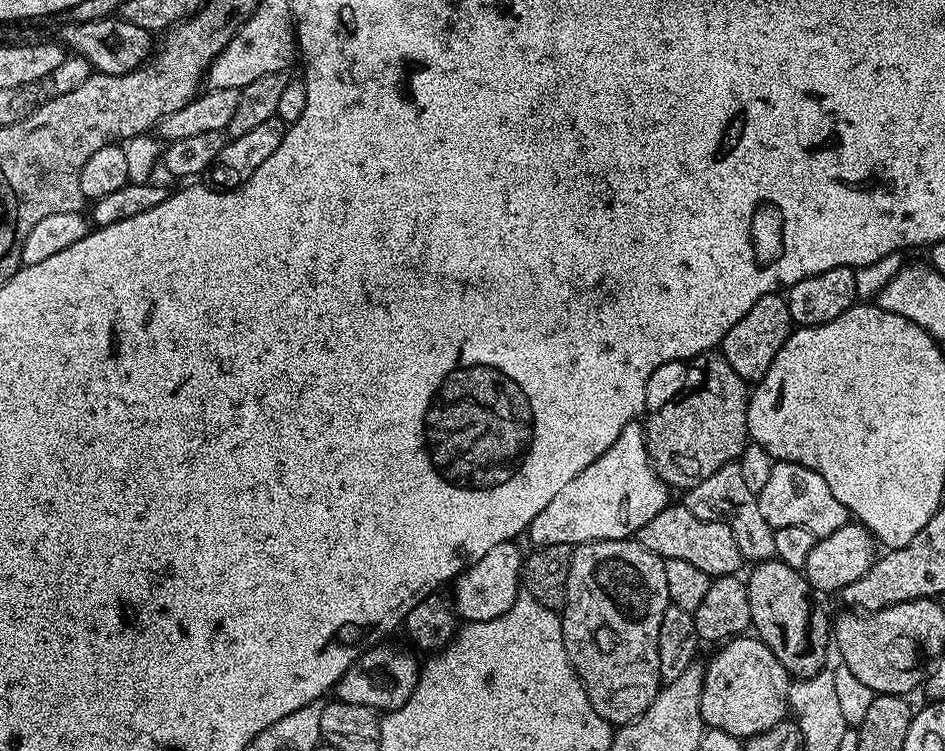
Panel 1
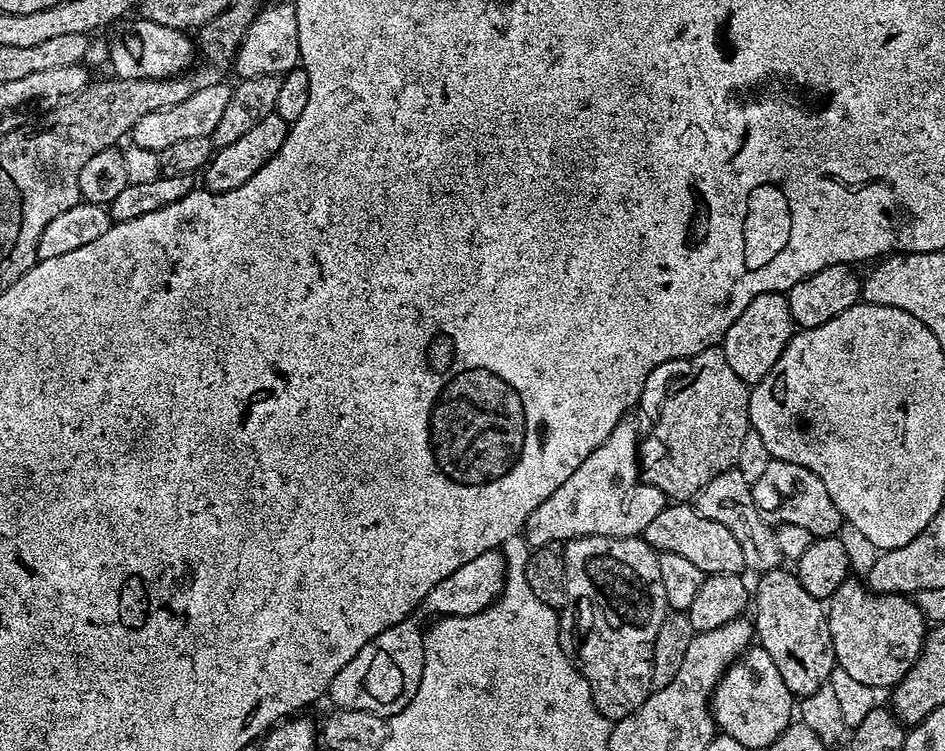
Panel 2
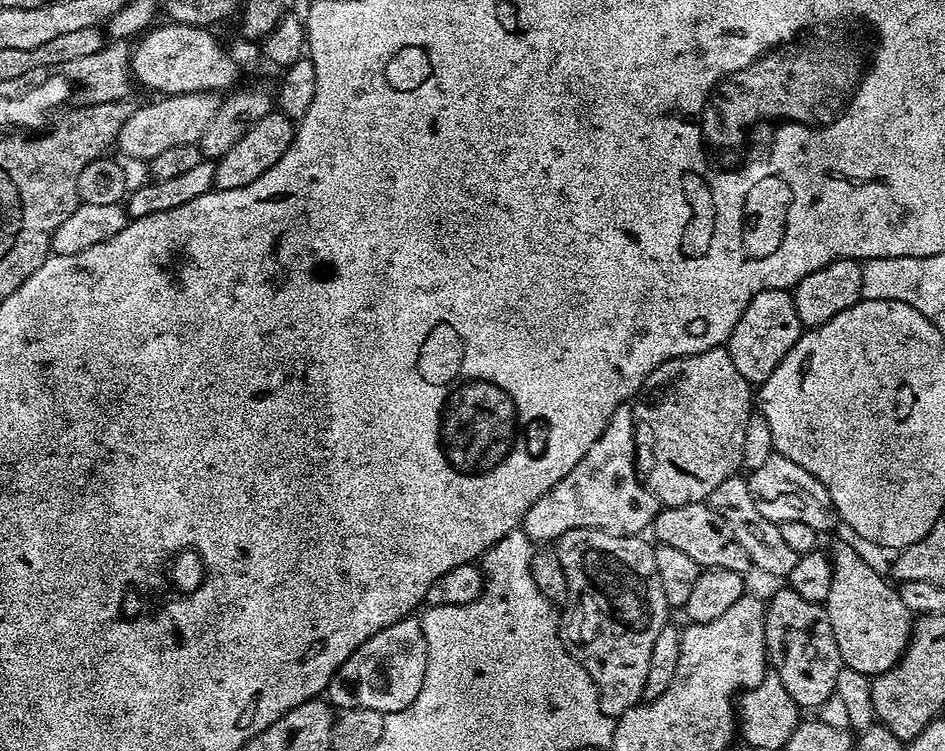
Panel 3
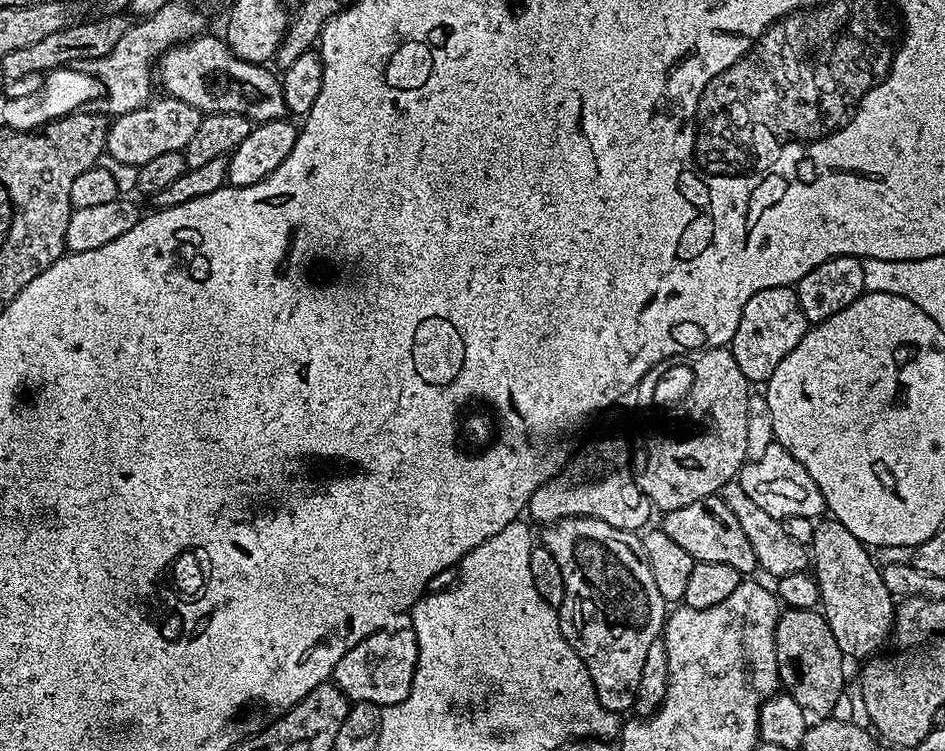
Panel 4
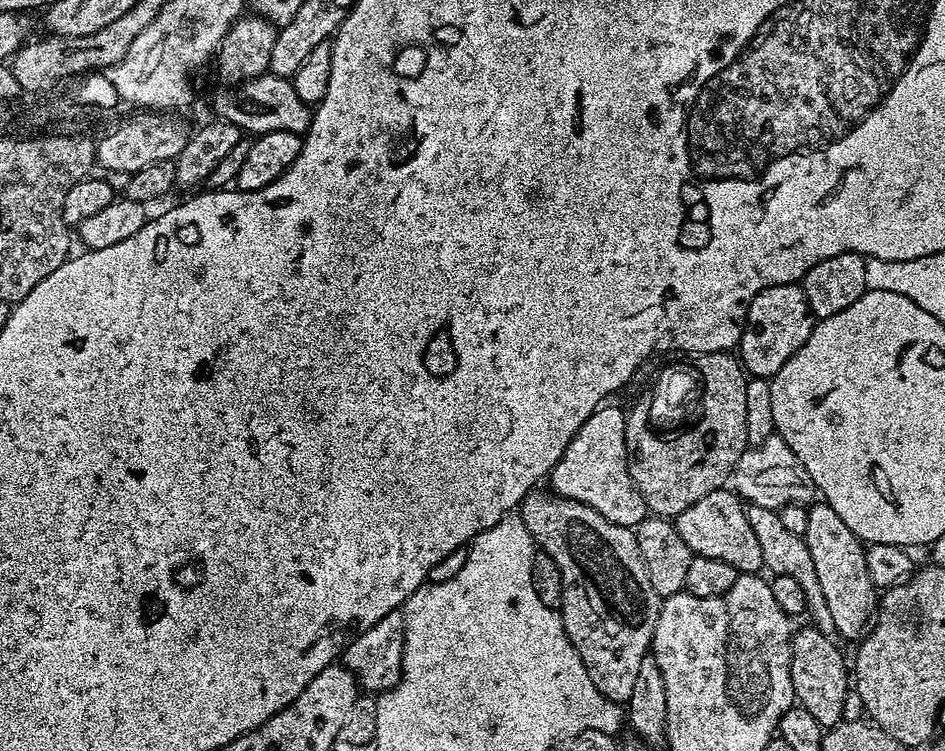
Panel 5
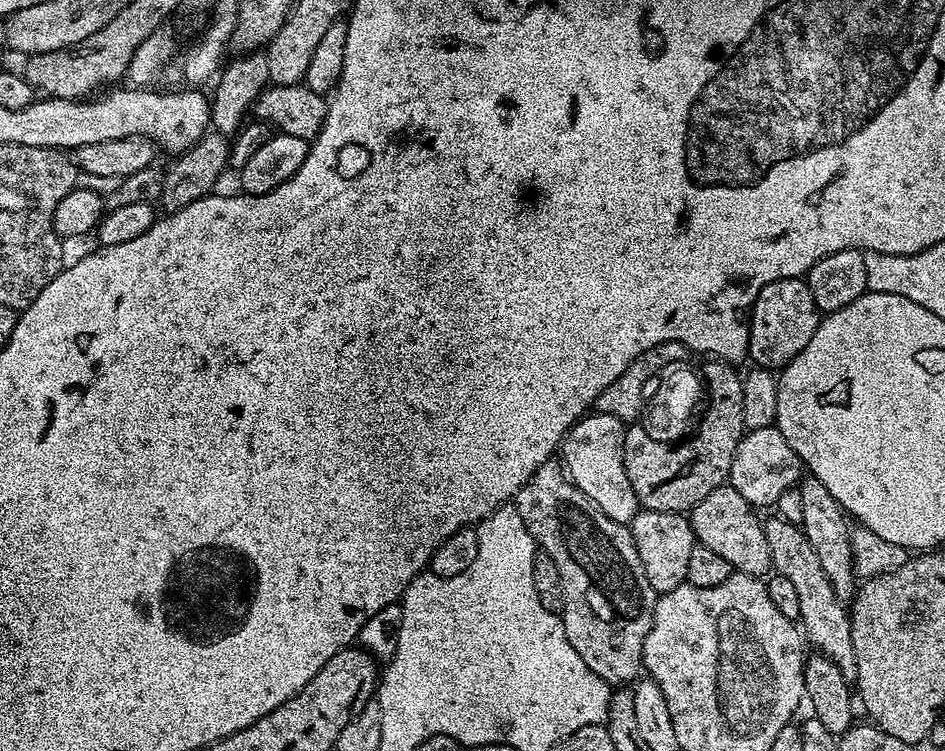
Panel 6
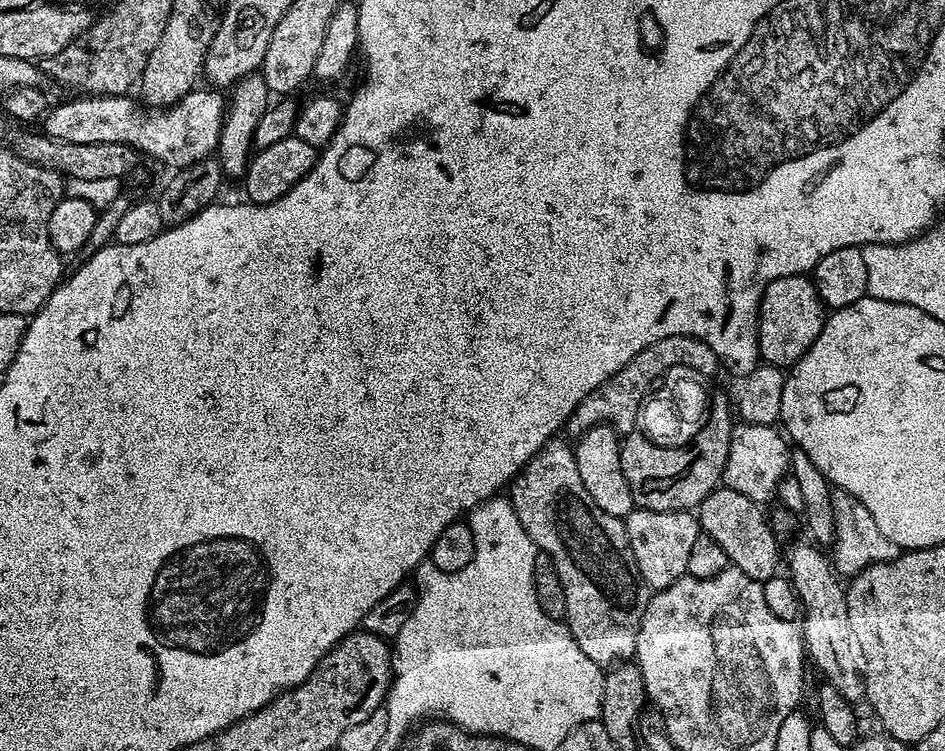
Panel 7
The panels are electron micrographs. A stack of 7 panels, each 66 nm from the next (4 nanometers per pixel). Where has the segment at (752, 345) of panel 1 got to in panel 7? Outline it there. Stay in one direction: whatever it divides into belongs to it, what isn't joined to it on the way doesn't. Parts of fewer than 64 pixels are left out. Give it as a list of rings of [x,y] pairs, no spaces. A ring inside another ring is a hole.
[[[807,275],[783,276],[770,282],[766,286],[764,297],[760,299],[756,326],[761,361],[776,368],[791,369],[802,358],[802,354],[806,354],[806,350],[814,346],[814,338],[818,338],[825,319],[824,304]]]

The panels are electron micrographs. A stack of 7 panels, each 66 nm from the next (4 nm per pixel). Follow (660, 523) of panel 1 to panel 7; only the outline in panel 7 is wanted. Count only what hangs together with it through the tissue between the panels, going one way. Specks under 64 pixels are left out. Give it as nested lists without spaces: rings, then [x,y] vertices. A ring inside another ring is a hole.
[[[727,486],[715,488],[698,509],[701,533],[714,538],[714,542],[726,550],[726,558],[731,567],[742,570],[742,574],[750,574],[750,578],[761,582],[777,575],[782,568],[782,548],[776,545],[778,536],[773,532],[764,511],[761,505],[746,498],[746,494],[738,494],[738,490]]]

